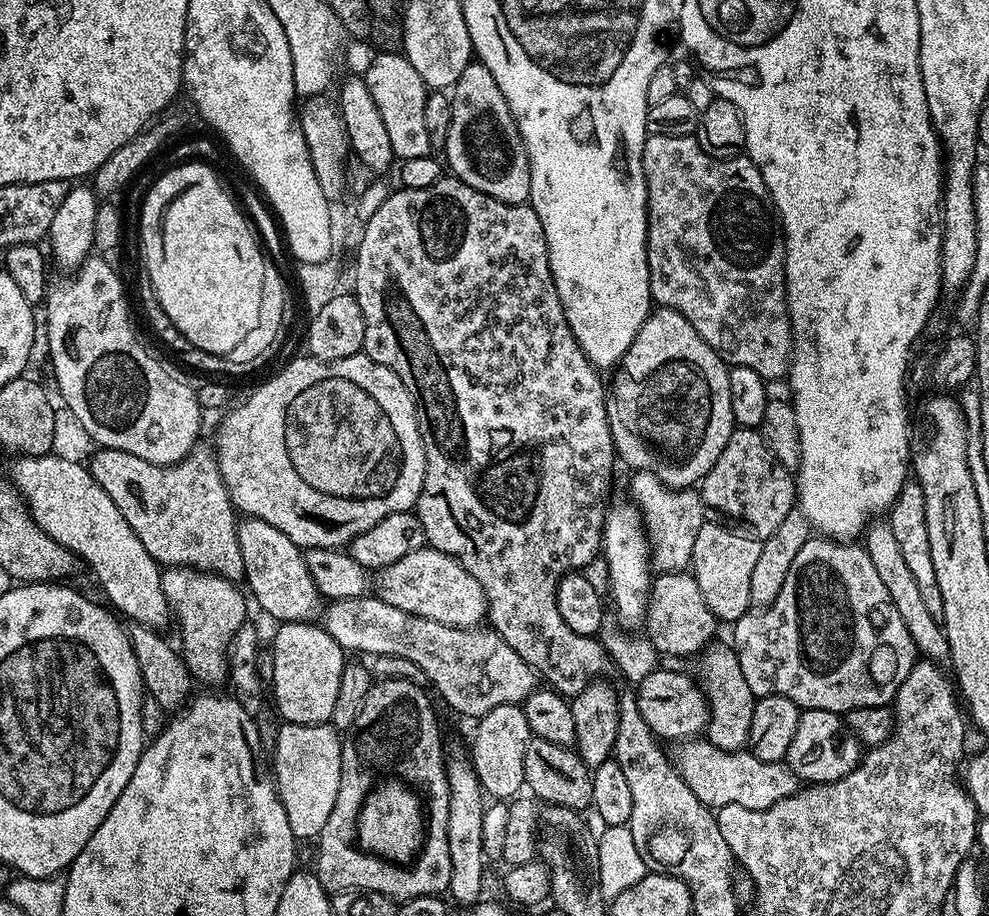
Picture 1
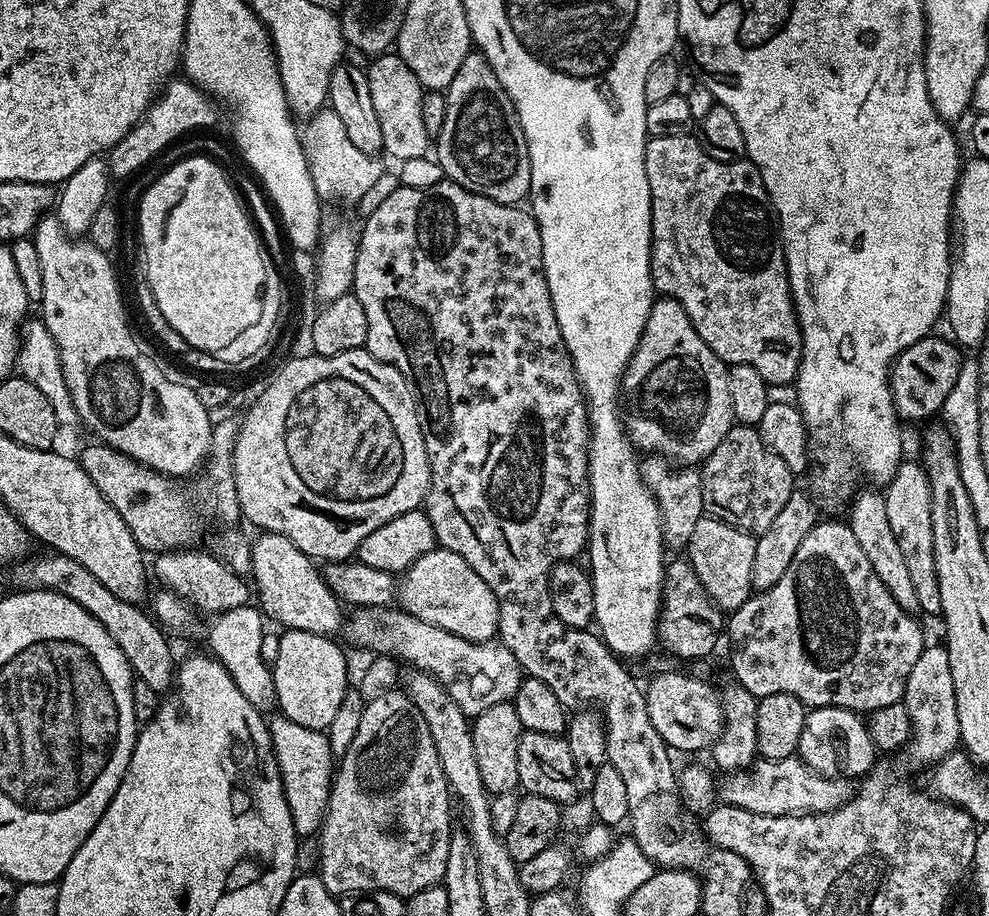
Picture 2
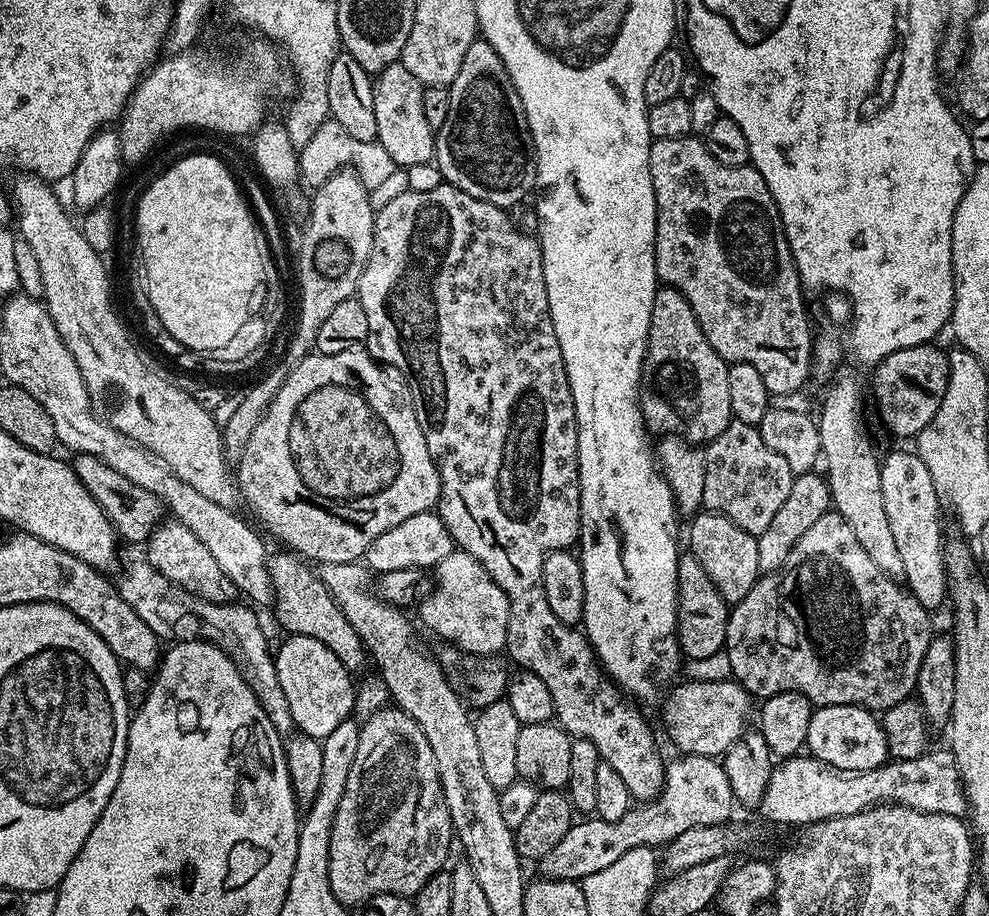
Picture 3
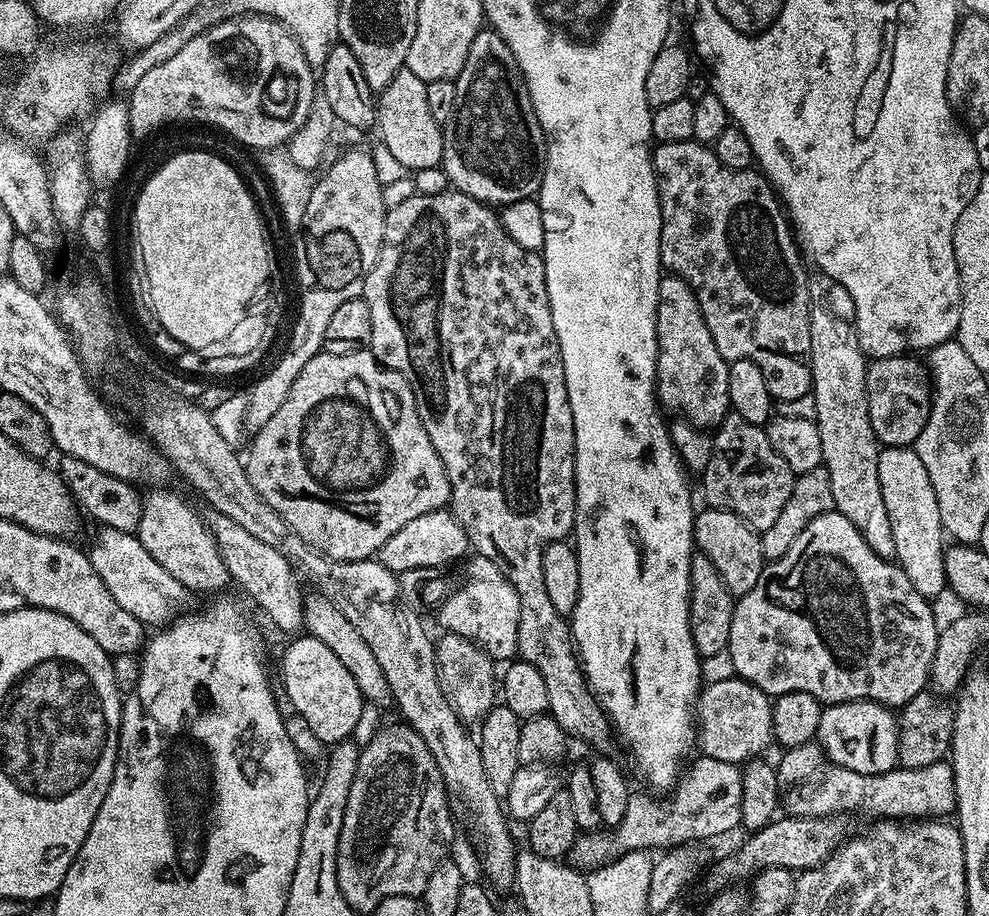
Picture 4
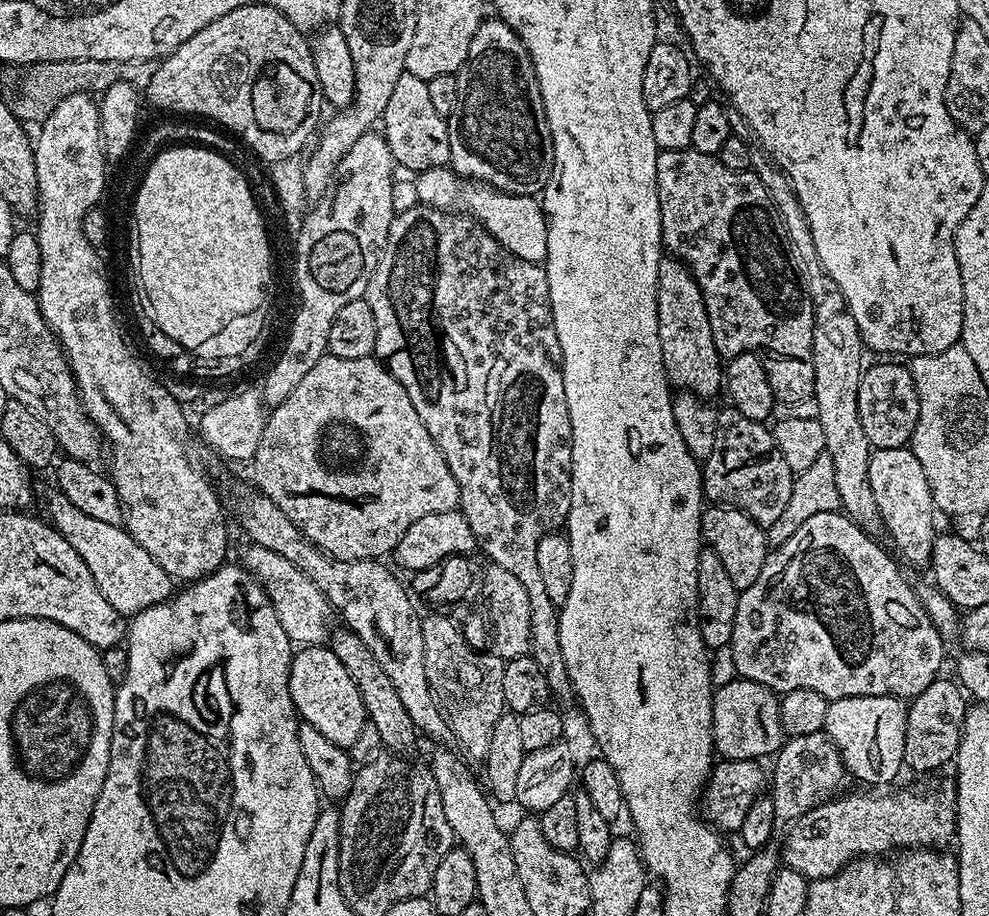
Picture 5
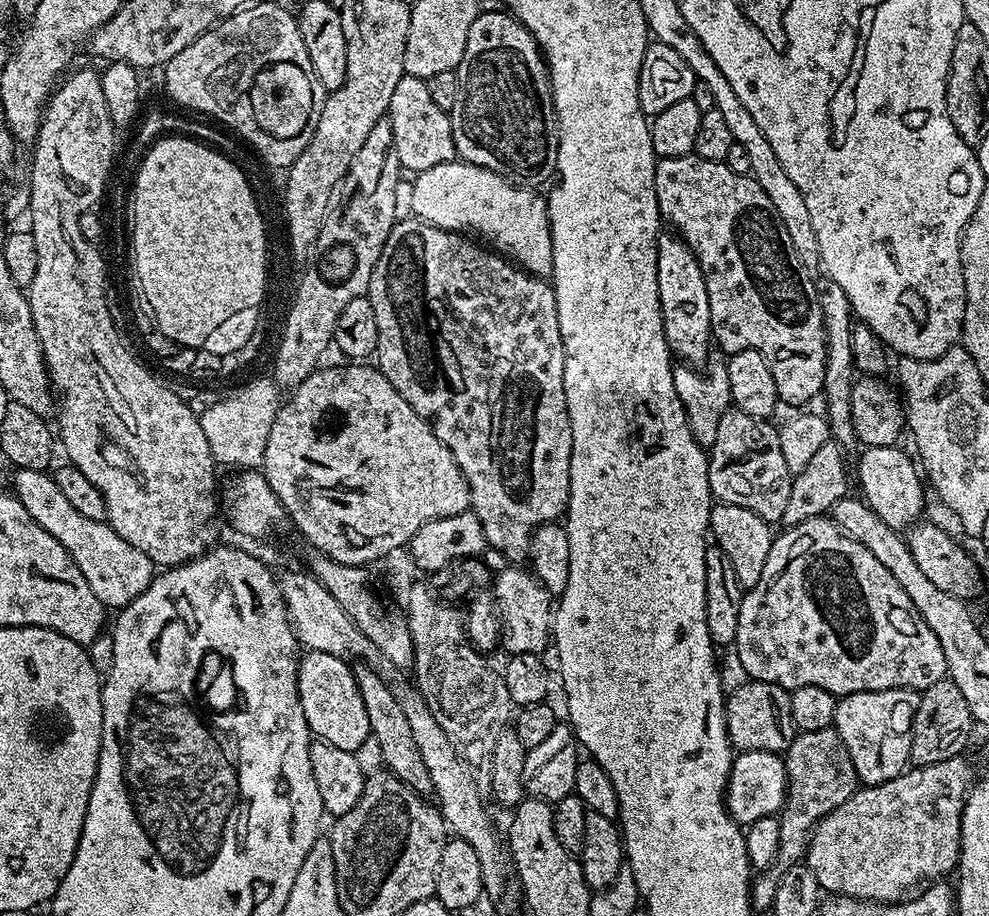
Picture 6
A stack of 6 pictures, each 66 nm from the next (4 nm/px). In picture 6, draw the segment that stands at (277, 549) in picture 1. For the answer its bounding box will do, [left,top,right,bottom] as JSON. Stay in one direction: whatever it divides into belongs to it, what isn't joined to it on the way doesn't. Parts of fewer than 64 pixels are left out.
[354,662,431,793]

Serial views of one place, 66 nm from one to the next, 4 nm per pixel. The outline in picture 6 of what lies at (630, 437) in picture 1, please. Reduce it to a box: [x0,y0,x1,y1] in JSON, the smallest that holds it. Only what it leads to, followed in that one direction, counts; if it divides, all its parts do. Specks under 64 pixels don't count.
[656,230,713,366]

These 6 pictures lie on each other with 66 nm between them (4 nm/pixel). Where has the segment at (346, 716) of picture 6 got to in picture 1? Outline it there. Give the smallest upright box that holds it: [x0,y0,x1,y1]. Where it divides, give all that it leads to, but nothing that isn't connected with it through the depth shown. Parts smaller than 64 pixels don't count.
[272,623,346,724]

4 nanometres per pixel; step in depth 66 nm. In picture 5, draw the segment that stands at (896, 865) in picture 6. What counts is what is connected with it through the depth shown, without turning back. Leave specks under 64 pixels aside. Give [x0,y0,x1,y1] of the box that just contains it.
[782,778,956,881]

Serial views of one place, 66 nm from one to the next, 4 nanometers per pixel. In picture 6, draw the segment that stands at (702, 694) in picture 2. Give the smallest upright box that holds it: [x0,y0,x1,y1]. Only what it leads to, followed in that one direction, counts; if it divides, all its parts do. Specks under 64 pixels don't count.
[724,680,798,752]

